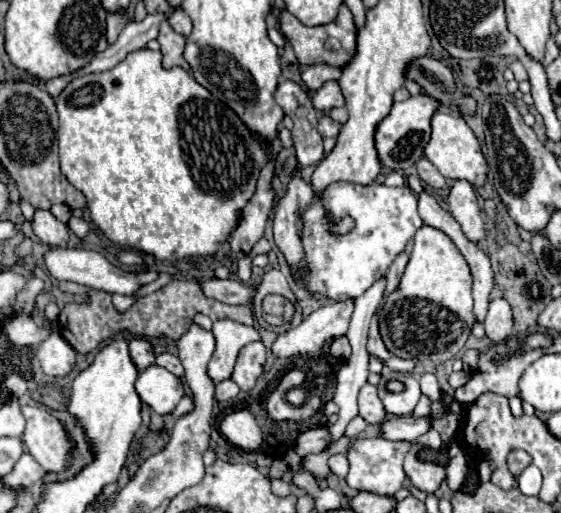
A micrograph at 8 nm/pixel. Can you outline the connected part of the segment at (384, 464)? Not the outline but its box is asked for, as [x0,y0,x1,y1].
[346,437,410,495]

